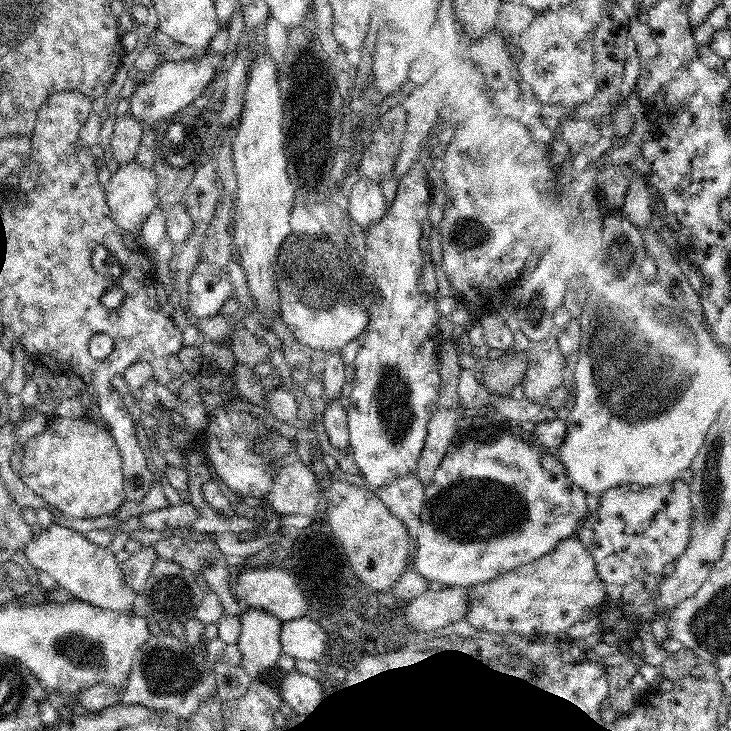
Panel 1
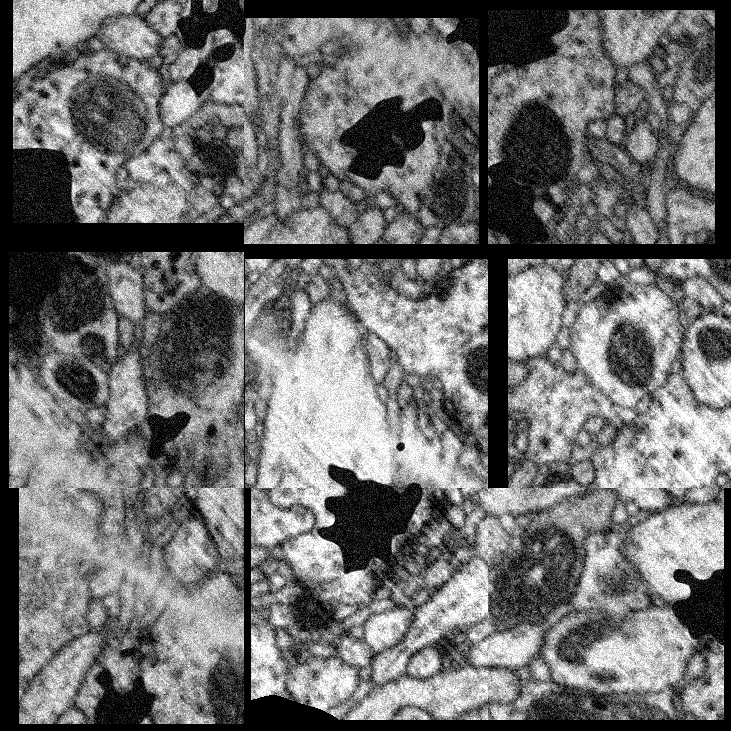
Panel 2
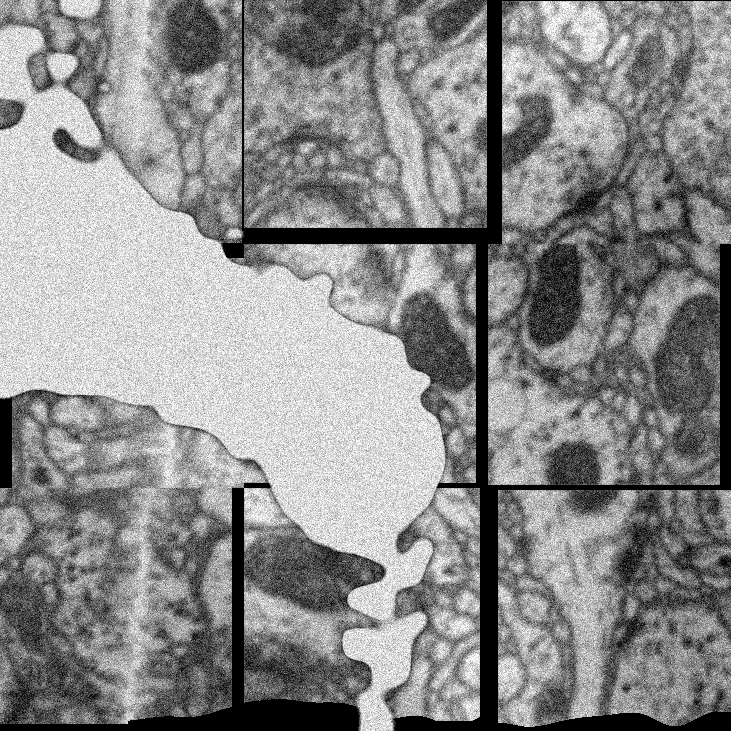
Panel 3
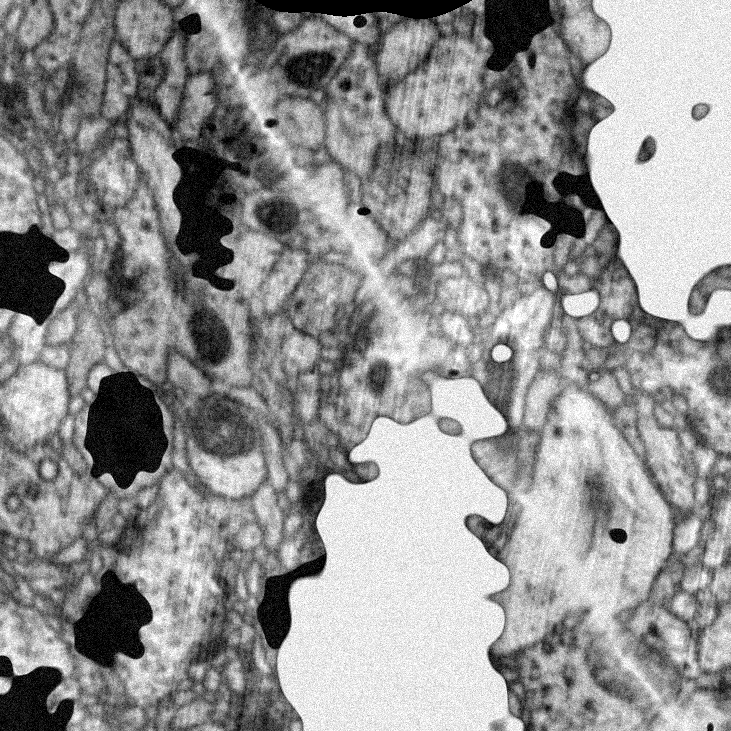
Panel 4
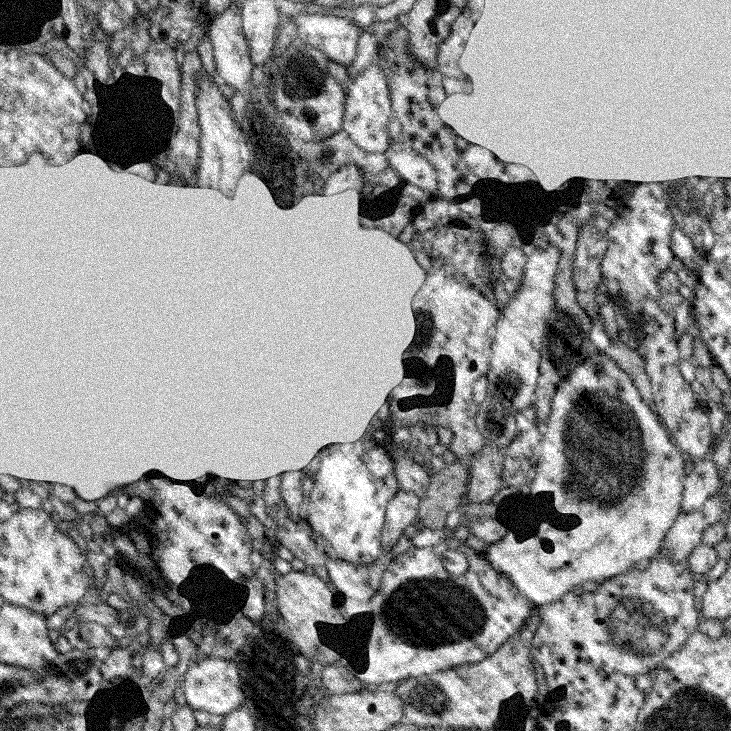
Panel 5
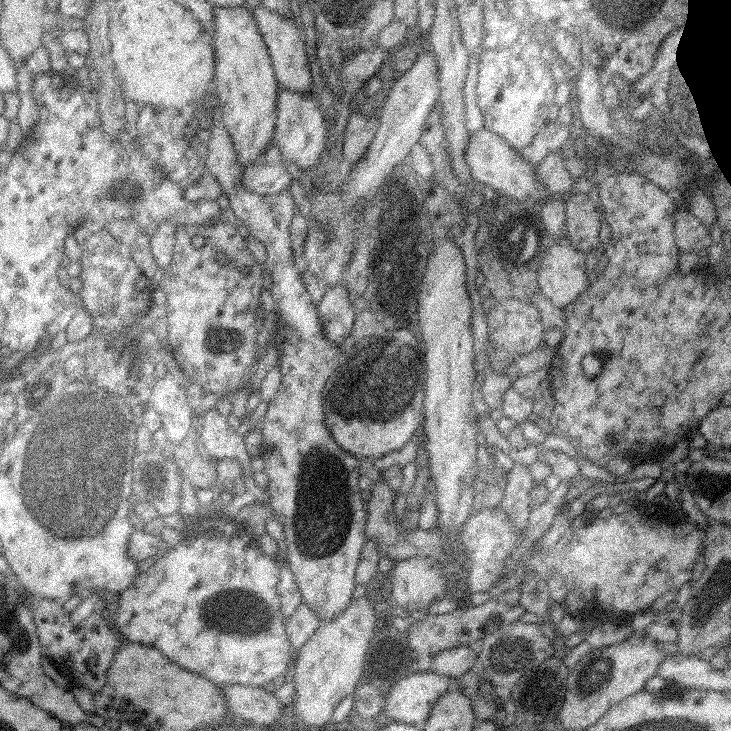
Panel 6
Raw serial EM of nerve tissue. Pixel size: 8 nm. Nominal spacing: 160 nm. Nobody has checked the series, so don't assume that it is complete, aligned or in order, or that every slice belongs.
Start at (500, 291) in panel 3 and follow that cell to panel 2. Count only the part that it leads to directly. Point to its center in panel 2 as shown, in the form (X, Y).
(716, 356)

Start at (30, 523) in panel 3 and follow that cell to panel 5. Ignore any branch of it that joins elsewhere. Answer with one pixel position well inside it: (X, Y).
(729, 594)

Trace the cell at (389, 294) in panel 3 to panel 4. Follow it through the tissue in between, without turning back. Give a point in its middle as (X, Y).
(397, 379)

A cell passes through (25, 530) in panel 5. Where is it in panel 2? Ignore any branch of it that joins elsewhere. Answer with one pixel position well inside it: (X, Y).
(257, 521)

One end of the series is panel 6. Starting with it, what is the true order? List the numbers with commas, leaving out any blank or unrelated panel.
6, 1, 5, 4, 2, 3

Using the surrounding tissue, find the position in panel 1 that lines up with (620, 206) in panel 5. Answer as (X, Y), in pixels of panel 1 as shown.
(669, 121)

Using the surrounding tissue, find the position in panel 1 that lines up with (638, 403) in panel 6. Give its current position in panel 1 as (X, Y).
(76, 308)

